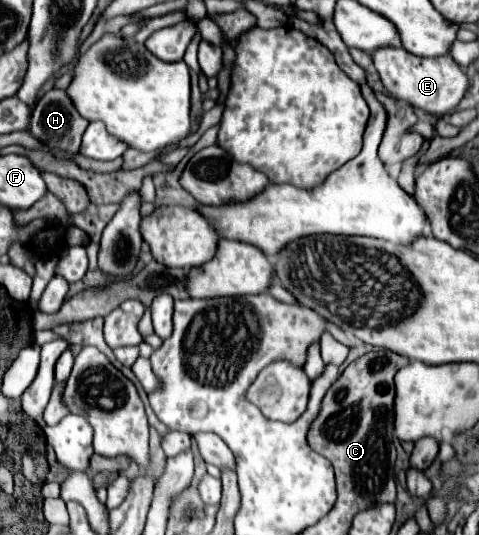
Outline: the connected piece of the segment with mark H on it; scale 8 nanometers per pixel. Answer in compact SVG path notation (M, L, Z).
M50 89L42 95L30 119L30 133L38 141L72 153L78 151L86 127L88 121L78 113L64 89Z

